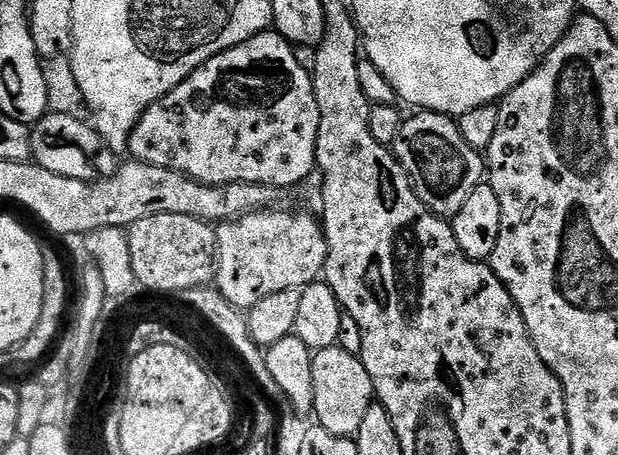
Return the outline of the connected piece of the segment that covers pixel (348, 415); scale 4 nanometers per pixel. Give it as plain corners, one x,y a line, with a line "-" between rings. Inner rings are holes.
339,347
324,348
314,352
313,365
311,366
311,382
315,386
315,402
313,403
312,415
317,416
316,423
322,428
331,430
331,434
356,437
359,426
363,423
363,417
366,416
370,406
375,403
371,374
367,374
360,356
347,354
347,350

